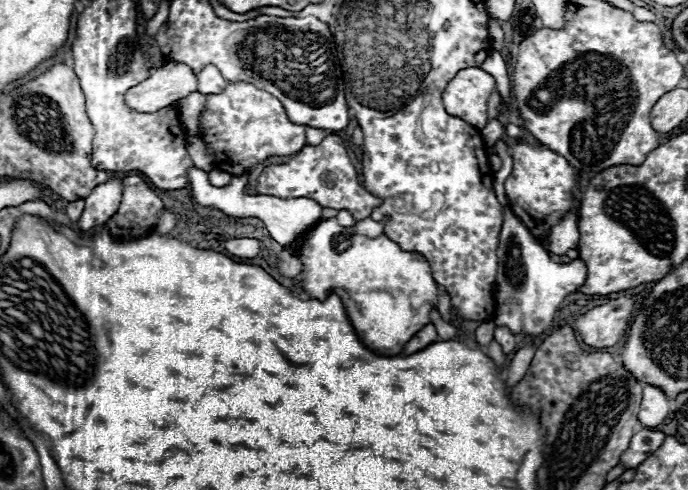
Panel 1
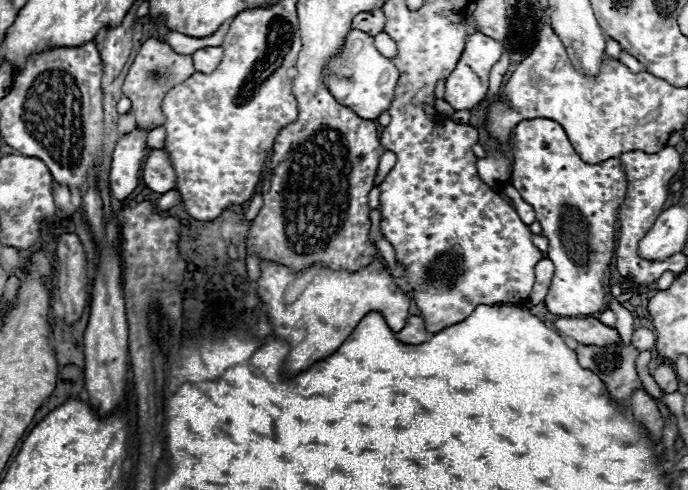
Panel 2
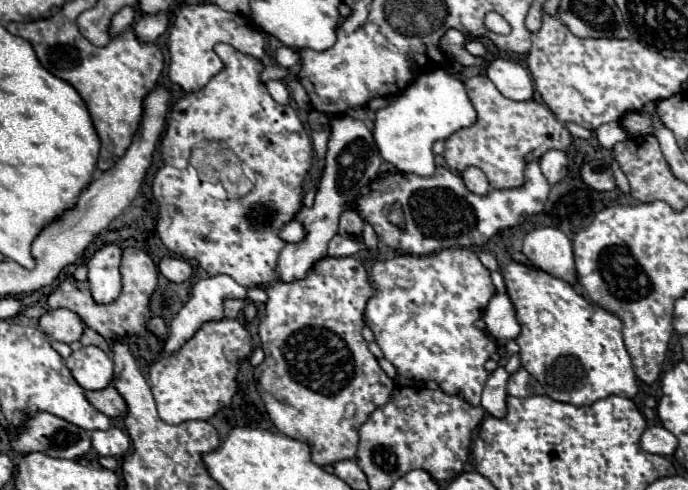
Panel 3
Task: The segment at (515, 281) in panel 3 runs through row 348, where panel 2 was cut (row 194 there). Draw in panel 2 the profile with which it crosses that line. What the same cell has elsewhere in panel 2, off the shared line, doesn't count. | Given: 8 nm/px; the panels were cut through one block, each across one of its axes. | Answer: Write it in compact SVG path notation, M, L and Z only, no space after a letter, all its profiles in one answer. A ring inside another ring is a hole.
M550 118L524 120L522 124L516 126L512 142L514 142L514 150L512 150L514 166L512 166L510 184L520 192L522 200L534 208L536 220L542 226L542 236L546 236L550 242L548 258L556 266L548 296L544 300L548 310L556 316L582 316L582 314L600 312L604 308L602 278L614 256L618 208L622 206L628 190L628 180L626 180L622 160L616 156L600 164L586 164L572 148L564 128Z

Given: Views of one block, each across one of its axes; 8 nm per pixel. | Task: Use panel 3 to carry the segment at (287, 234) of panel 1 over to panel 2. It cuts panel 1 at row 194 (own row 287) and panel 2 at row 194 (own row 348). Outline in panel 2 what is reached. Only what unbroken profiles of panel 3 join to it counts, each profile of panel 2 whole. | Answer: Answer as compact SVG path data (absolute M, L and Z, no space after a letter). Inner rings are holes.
M176 190L164 192L164 194L160 196L160 200L156 202L156 210L158 210L158 212L166 212L166 210L170 210L174 204L178 204L178 202L180 202L180 194L178 194Z

